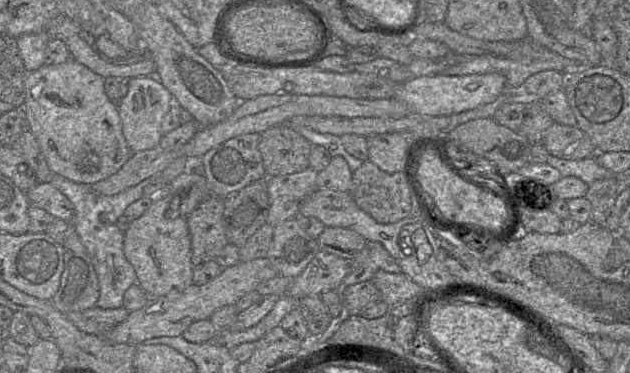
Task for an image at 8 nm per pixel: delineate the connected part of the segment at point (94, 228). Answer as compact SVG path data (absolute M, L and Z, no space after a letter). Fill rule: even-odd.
M54 174L50 182L74 206L72 224L94 266L100 290L97 306L103 309L123 307L126 290L137 282L134 267L124 255L124 232L118 228L116 221L124 214L131 203L144 196L144 187L149 182L149 178L146 178L140 183L112 196L97 195L92 190L91 184L75 183L58 174ZM102 213L107 214L108 223L101 221L100 215Z

